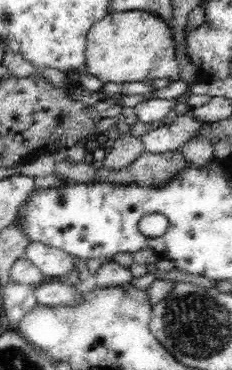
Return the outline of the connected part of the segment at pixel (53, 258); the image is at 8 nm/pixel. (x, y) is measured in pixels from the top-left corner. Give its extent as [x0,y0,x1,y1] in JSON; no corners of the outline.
[25,242,77,278]

